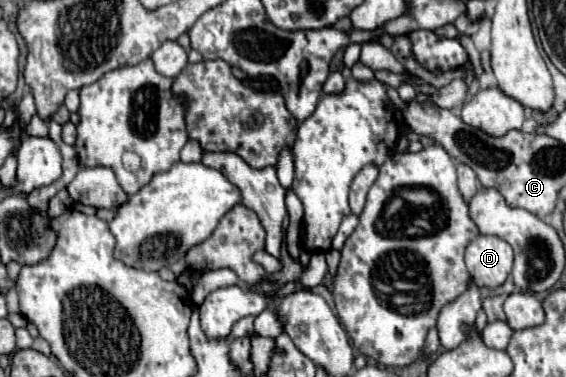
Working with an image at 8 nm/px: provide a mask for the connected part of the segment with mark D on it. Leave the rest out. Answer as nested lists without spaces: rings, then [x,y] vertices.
[[[478,235],[466,247],[466,267],[478,287],[498,287],[512,271],[512,247],[494,235]]]

